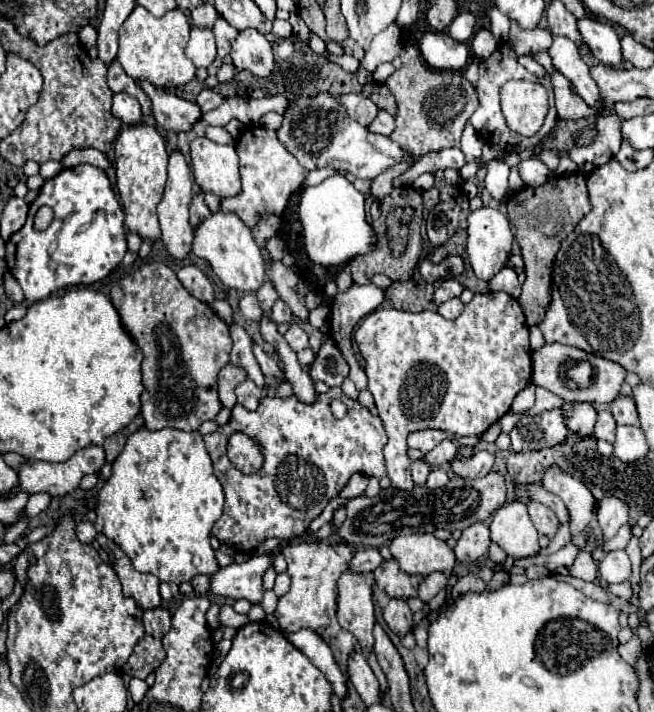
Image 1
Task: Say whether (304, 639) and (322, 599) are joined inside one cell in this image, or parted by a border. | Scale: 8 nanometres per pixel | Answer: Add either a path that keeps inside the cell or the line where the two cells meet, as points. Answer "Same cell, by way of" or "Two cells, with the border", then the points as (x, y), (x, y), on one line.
Two cells, with the border (290, 635), (305, 628), (319, 634), (329, 645), (329, 648), (331, 648), (335, 662), (338, 664), (341, 672), (347, 677)

